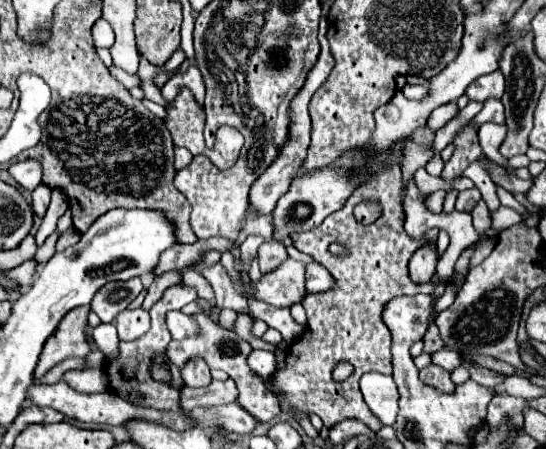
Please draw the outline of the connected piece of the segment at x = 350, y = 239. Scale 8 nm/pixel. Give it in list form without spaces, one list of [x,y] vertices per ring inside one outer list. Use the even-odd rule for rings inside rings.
[[[397,161],[389,167],[389,173],[377,177],[377,185],[367,185],[361,201],[375,201],[381,207],[381,215],[371,225],[353,223],[353,209],[361,201],[347,201],[339,211],[331,213],[319,229],[293,235],[295,247],[309,253],[335,277],[335,287],[325,293],[305,297],[303,307],[307,311],[307,329],[303,337],[287,349],[285,367],[277,369],[269,381],[263,381],[269,391],[279,399],[281,411],[295,419],[295,413],[319,415],[327,429],[333,429],[345,419],[359,419],[371,431],[379,431],[383,423],[371,413],[359,391],[359,379],[363,373],[391,373],[391,333],[381,319],[383,305],[397,295],[433,293],[439,297],[445,291],[445,281],[433,287],[431,283],[415,285],[409,279],[407,263],[411,253],[427,241],[437,239],[437,229],[431,229],[423,241],[413,241],[403,229],[405,213],[401,207],[401,169]],[[329,243],[341,243],[345,255],[331,255]],[[347,361],[353,365],[353,375],[345,381],[333,379],[337,363]]]

